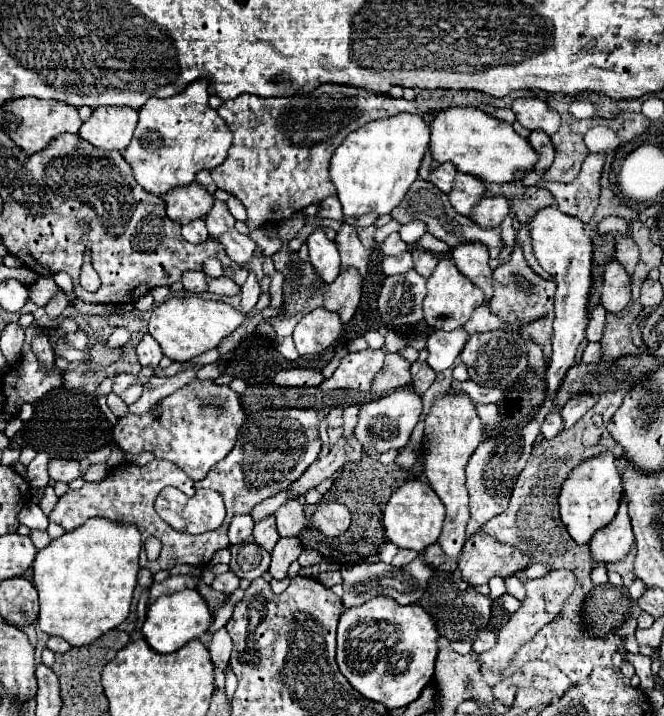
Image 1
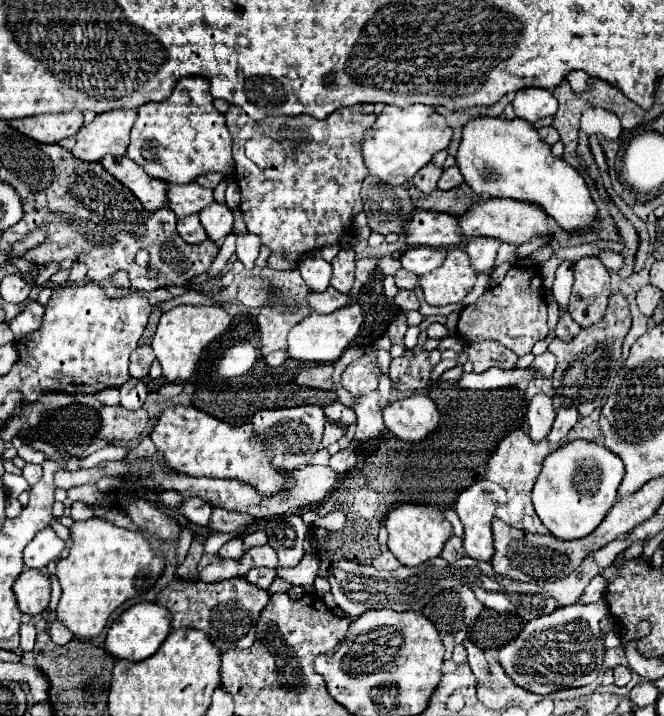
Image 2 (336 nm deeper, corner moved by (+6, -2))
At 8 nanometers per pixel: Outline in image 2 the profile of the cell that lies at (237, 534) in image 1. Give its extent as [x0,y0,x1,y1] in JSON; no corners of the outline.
[183,498,211,528]

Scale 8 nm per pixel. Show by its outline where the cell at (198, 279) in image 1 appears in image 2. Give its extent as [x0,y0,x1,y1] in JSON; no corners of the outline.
[307,286,349,314]

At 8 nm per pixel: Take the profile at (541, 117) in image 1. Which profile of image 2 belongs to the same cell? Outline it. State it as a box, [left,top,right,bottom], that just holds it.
[513,88,557,124]

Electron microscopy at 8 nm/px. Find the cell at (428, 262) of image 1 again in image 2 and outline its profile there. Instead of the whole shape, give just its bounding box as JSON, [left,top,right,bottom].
[395,270,419,290]

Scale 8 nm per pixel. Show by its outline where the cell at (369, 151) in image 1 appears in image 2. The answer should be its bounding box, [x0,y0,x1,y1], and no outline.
[361,104,451,186]

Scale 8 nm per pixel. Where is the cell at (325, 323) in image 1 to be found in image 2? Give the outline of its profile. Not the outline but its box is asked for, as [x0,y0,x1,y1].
[287,304,363,364]

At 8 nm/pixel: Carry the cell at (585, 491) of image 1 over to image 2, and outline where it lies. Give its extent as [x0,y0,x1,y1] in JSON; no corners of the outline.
[533,440,623,540]

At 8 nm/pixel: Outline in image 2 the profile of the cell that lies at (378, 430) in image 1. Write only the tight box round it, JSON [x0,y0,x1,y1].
[383,394,439,442]

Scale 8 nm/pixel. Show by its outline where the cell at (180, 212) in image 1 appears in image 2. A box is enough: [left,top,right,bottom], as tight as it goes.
[101,156,169,212]

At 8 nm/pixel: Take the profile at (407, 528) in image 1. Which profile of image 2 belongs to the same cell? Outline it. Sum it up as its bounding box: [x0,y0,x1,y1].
[385,504,451,566]

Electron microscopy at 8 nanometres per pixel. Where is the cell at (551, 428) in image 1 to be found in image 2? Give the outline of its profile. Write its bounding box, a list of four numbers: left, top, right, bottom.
[547,408,579,444]

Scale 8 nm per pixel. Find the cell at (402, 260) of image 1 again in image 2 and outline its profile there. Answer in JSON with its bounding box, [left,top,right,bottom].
[399,246,447,276]

